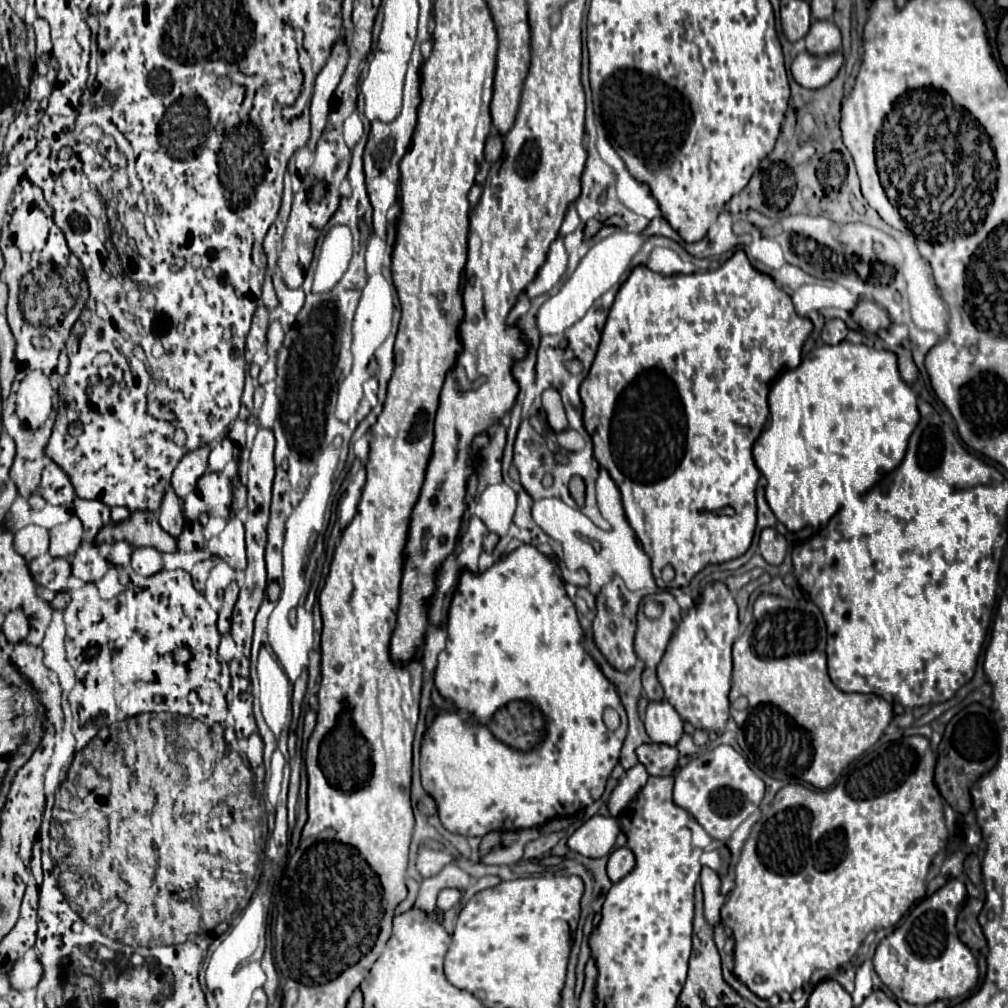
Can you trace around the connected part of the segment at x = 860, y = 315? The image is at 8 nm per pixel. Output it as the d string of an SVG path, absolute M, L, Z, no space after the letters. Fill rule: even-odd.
M860 300L856 304L856 308L852 310L852 318L862 330L872 332L872 334L878 332L880 328L890 326L888 312L882 306L878 306L876 302L872 302L872 300Z

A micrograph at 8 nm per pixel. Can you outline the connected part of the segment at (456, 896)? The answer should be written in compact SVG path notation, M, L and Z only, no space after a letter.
M446 888L438 894L438 908L440 910L450 910L458 904L458 900L460 900L460 892L454 890L454 888Z

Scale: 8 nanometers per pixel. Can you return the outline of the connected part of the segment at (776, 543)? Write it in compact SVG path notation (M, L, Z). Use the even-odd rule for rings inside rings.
M764 528L760 532L760 554L768 564L782 564L786 550L788 550L788 540L776 532L774 528Z

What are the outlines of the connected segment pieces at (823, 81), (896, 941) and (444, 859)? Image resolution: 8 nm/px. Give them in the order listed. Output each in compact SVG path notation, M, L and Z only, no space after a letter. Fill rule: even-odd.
M800 52L790 70L794 80L804 88L822 88L826 86L840 70L842 66L842 54L830 54L830 56L814 56L808 52Z
M948 880L932 896L920 900L902 924L878 944L874 954L874 970L894 996L904 998L908 1004L926 1006L936 1000L964 996L976 986L976 958L960 942L956 932L956 918L964 900L964 884L960 880Z
M420 848L418 852L418 860L416 860L416 866L418 866L418 872L422 876L436 876L442 866L446 866L448 862L452 862L452 856L446 854L446 852L440 852L440 850L430 850L430 848Z

